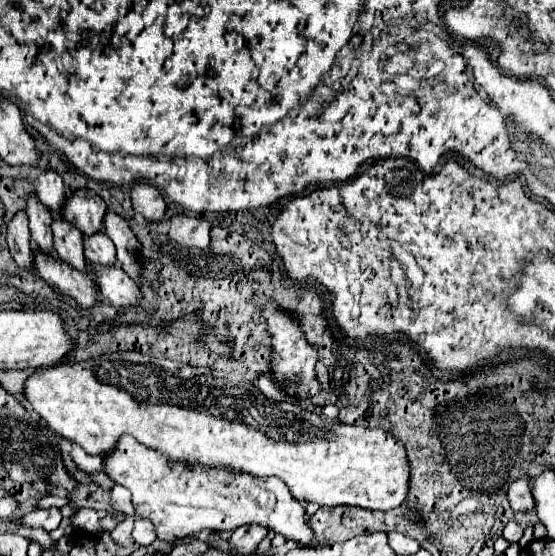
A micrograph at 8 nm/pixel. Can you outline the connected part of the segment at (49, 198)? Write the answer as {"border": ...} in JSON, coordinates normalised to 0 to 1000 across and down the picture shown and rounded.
{"border":[[[83,308],[83,311],[68,315],[65,351],[94,379],[94,390],[108,394],[108,365],[115,365],[115,358],[119,358],[112,318],[97,308]]]}

